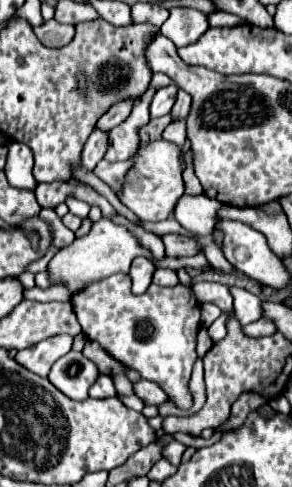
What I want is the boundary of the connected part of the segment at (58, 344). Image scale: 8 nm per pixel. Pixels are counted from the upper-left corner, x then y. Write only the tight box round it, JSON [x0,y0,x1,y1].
[16,336,72,378]

